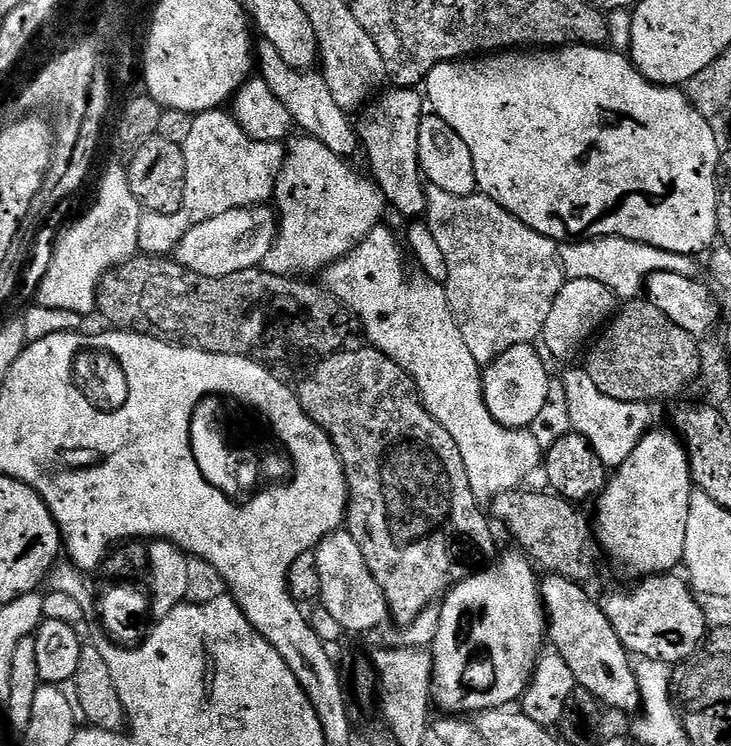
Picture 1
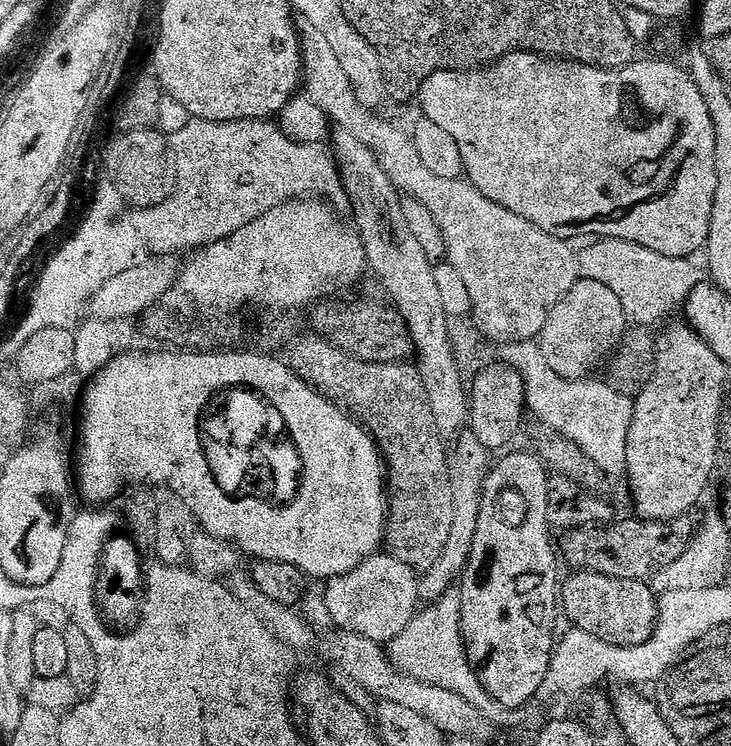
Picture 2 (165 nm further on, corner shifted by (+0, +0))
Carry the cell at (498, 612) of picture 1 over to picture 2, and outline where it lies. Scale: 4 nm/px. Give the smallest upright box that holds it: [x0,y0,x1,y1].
[459,450,558,708]

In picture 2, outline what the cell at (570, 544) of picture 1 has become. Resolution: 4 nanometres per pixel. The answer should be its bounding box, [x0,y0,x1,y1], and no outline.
[558,514,701,581]

